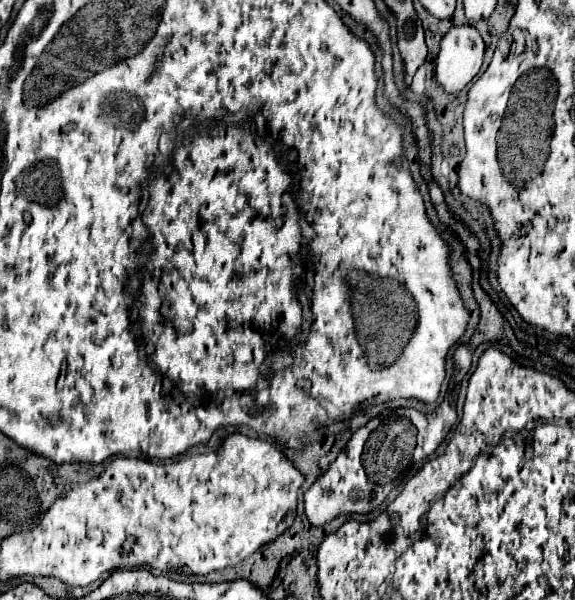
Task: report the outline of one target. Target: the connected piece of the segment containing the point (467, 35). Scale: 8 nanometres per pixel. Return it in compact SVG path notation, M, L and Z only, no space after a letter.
M452 27L440 45L436 57L436 81L444 93L462 91L480 71L484 59L484 41L480 33L470 27Z

